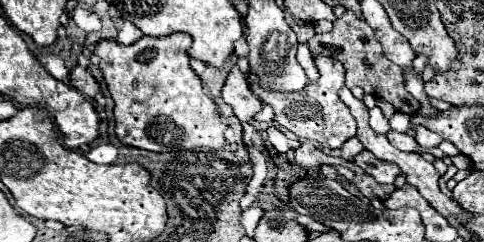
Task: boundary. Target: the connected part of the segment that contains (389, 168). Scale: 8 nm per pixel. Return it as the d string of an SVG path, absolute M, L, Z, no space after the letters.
M361 151L359 155L355 155L353 159L367 175L375 177L379 183L393 183L395 177L401 173L397 165L393 163L385 163L381 159L377 159L371 151Z

